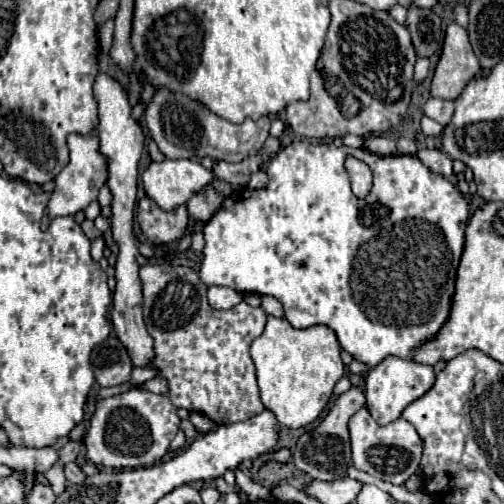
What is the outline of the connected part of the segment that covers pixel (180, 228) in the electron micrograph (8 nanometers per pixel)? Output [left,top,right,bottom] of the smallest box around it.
[136,197,190,243]

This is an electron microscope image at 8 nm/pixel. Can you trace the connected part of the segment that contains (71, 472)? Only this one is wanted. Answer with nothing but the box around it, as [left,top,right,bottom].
[64,463,86,483]

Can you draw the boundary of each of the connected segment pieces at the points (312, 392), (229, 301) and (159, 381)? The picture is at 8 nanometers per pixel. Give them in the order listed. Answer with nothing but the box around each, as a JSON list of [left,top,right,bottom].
[[250,317,346,429],[208,287,242,309],[144,377,168,395]]

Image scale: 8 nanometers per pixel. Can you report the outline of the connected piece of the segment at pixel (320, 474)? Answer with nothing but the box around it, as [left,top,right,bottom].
[294,387,366,481]

